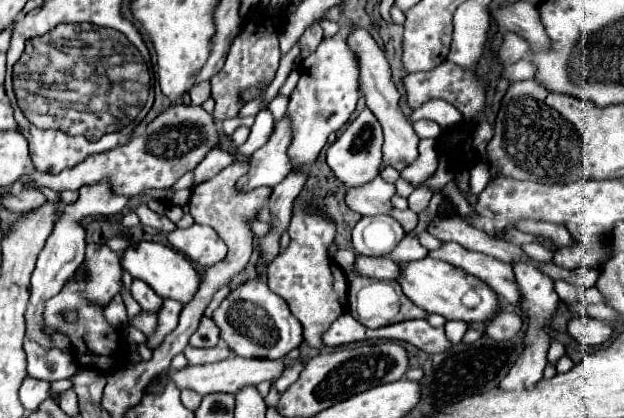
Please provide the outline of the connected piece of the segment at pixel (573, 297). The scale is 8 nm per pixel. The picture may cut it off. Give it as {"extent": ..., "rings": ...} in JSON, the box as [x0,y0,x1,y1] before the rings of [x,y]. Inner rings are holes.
{"extent":[555,279,579,303],"rings":[[[563,279],[555,281],[555,291],[557,291],[557,295],[559,295],[559,299],[561,299],[563,303],[575,303],[575,301],[579,299],[577,287],[573,287],[571,283],[563,281]]]}

